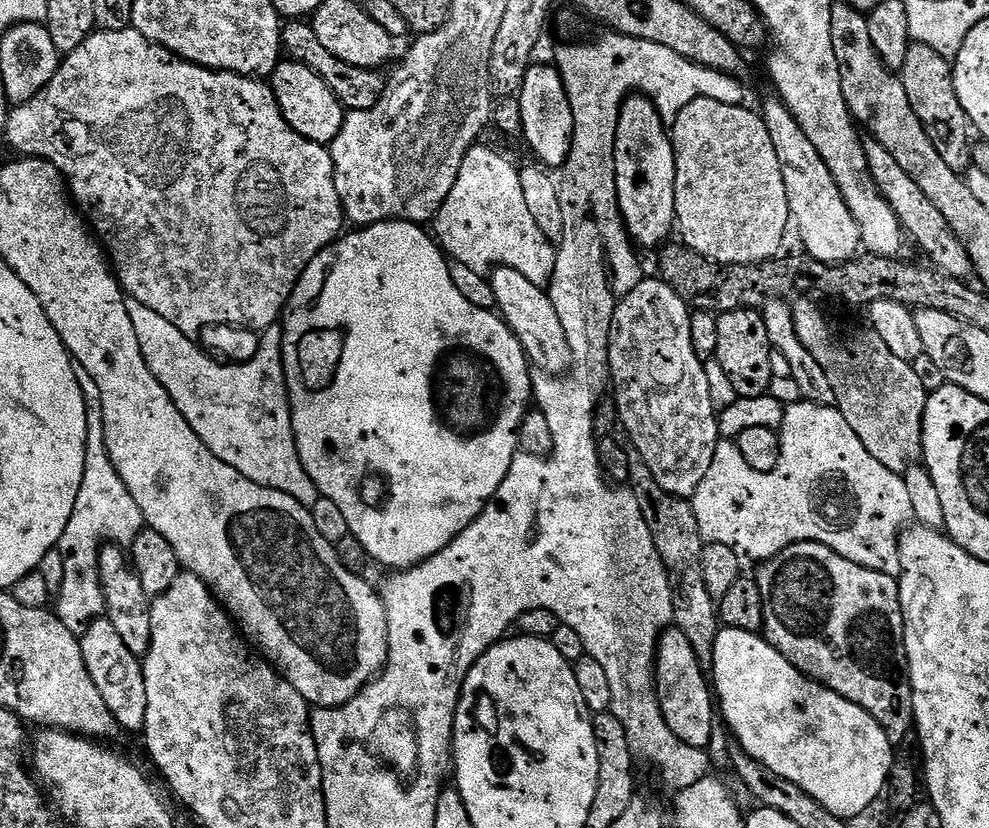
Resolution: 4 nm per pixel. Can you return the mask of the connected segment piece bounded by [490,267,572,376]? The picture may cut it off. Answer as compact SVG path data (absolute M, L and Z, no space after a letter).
M494 268L490 279L499 315L504 317L518 342L522 342L522 350L528 355L529 361L539 371L549 372L551 376L567 373L572 366L570 342L566 340L562 318L558 318L558 310L554 310L554 302L547 291L534 286L526 274L518 274L518 270L513 268Z

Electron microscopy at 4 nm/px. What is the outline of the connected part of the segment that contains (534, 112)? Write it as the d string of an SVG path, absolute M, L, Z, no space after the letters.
M533 63L523 79L518 99L522 106L523 139L526 138L527 144L538 156L539 163L552 170L561 169L573 144L574 114L559 69L552 64Z

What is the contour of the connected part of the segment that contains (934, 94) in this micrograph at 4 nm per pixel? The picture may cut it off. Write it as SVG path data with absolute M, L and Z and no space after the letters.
M914 42L907 51L906 62L900 69L900 77L906 88L907 97L918 114L919 120L926 130L927 137L933 142L935 149L942 155L950 170L965 175L973 167L972 128L968 115L962 109L958 100L956 86L953 82L951 63L949 59L938 54L934 48L920 42Z

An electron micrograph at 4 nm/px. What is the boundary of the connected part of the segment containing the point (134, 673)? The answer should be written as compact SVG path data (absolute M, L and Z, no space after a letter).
M97 618L83 629L79 637L86 668L94 678L94 684L102 693L110 714L114 714L117 725L128 732L143 733L146 722L146 678L141 657L130 654L126 642L107 618Z

